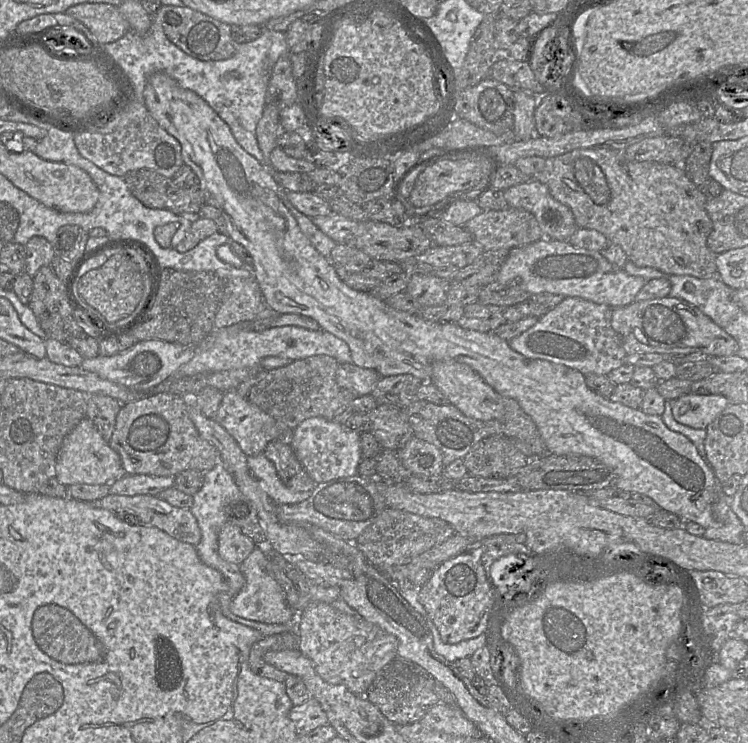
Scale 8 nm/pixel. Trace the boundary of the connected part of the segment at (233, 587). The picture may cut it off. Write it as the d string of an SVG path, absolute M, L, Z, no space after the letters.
M219 462L214 468L204 473L204 482L201 489L193 495L193 504L190 508L191 513L197 520L201 530L201 540L196 545L199 558L206 565L218 570L225 582L226 589L218 595L222 613L229 619L235 621L235 615L230 611L229 605L232 599L239 593L245 585L245 578L240 571L240 566L225 562L218 554L218 535L223 525L228 521L228 505L242 494L235 483L234 478Z

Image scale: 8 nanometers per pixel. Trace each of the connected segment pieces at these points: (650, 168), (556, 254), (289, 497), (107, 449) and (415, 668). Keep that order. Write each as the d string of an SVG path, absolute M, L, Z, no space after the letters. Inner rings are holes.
M579 148L562 155L546 158L545 167L543 168L543 170L537 172L533 176L525 176L514 165L499 165L493 181L493 187L504 191L526 180L537 180L546 185L552 197L571 210L577 227L599 231L608 239L610 243L619 245L626 253L628 260L632 261L636 266L652 267L666 274L689 275L701 279L717 276L717 254L712 252L707 245L708 236L712 231L712 221L706 211L707 198L688 178L681 165L672 165L649 161L629 161L623 156L623 151L617 151L611 148Z
M542 238L536 242L510 249L496 281L503 285L521 284L531 295L539 293L579 297L612 308L627 306L648 282L629 275L610 263L600 251L577 248L568 241Z
M264 454L247 456L247 462L252 475L276 505L297 504L311 496L312 491L288 489L279 478L274 464Z
M87 417L64 438L55 465L57 481L63 485L109 484L126 475L119 454L114 451L95 424Z
M397 656L379 671L376 680L367 690L365 698L393 724L411 724L419 722L432 706L440 702L434 692L435 682L436 680L421 666Z

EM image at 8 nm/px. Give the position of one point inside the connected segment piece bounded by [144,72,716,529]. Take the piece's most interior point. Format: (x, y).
(647, 457)

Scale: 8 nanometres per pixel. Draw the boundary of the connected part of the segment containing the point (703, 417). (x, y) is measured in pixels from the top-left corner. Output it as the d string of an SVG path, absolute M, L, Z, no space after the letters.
M688 393L669 401L674 419L695 429L705 429L730 405L722 395L697 395Z

